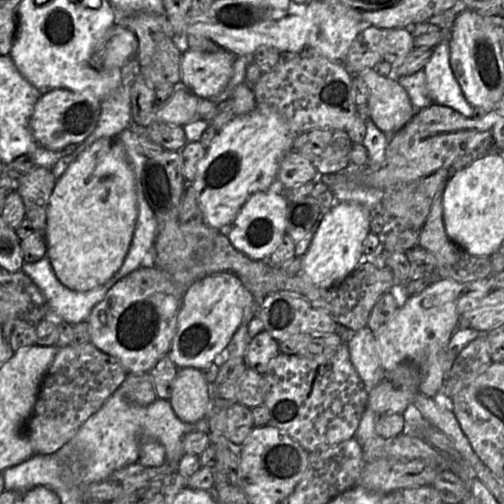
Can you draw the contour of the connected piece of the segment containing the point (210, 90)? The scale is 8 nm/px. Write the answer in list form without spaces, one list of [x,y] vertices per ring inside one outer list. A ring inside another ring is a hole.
[[[225,49],[216,52],[187,50],[181,59],[180,85],[199,98],[217,96],[234,72],[236,56]]]

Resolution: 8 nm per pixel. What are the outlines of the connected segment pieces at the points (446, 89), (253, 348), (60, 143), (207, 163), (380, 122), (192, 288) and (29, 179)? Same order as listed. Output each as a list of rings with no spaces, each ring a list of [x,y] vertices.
[[[449,38],[433,48],[424,71],[427,90],[434,104],[450,107],[465,117],[472,116],[473,107],[466,100],[450,66]]]
[[[263,330],[249,342],[245,362],[249,368],[264,375],[268,365],[280,352],[279,342],[269,332]]]
[[[54,89],[43,92],[30,118],[30,131],[41,146],[58,151],[82,143],[95,129],[101,112],[101,100],[90,91]]]
[[[256,107],[250,113],[235,115],[213,139],[191,182],[205,223],[217,231],[226,229],[251,195],[267,191],[277,179],[280,162],[292,150],[296,136],[277,112],[265,112]]]
[[[375,69],[358,73],[368,87],[370,118],[385,134],[399,132],[416,113],[406,90],[393,76],[381,76]]]
[[[231,273],[208,275],[191,284],[183,293],[182,308],[168,356],[180,368],[199,370],[209,367],[225,353],[232,336],[241,325],[246,306],[254,297],[241,280]]]
[[[36,167],[22,177],[17,191],[23,199],[25,215],[34,232],[44,234],[47,208],[55,182],[52,171],[44,167]]]

